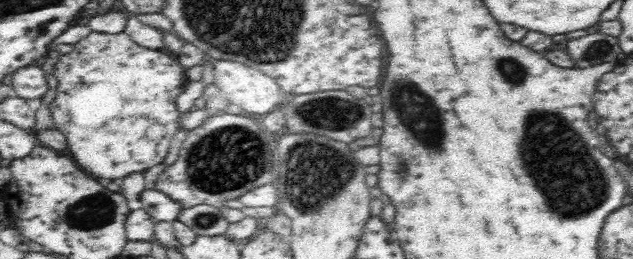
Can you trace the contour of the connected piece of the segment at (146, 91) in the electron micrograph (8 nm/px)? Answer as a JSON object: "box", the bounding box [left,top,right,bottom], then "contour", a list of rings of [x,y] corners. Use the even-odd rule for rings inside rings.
{"box":[48,31,189,180],"contour":[[[125,31],[120,33],[91,32],[74,44],[70,53],[60,55],[53,75],[58,81],[55,99],[48,105],[55,129],[66,135],[70,151],[78,165],[94,177],[116,180],[128,173],[144,173],[144,169],[158,165],[168,155],[170,143],[181,123],[176,97],[189,83],[186,68],[177,63],[177,57],[164,50],[142,48],[130,41]],[[152,127],[164,135],[150,135]]]}

